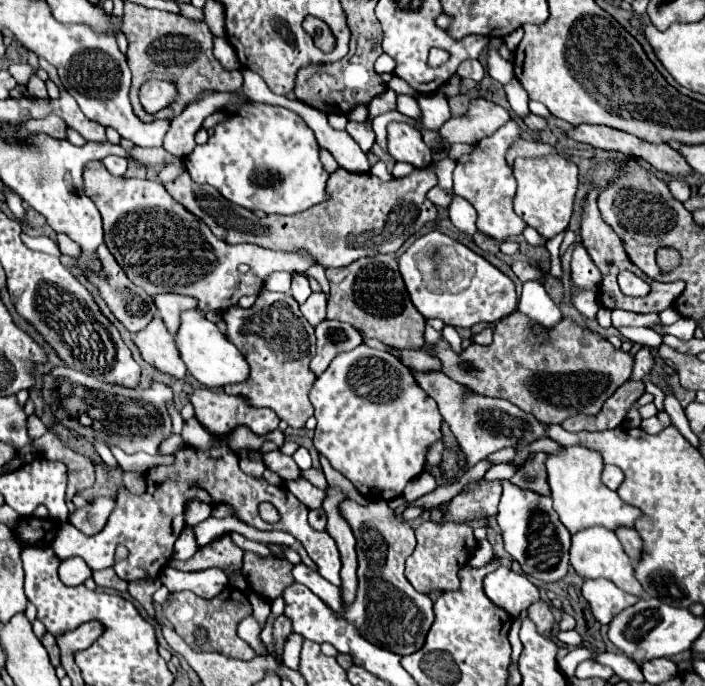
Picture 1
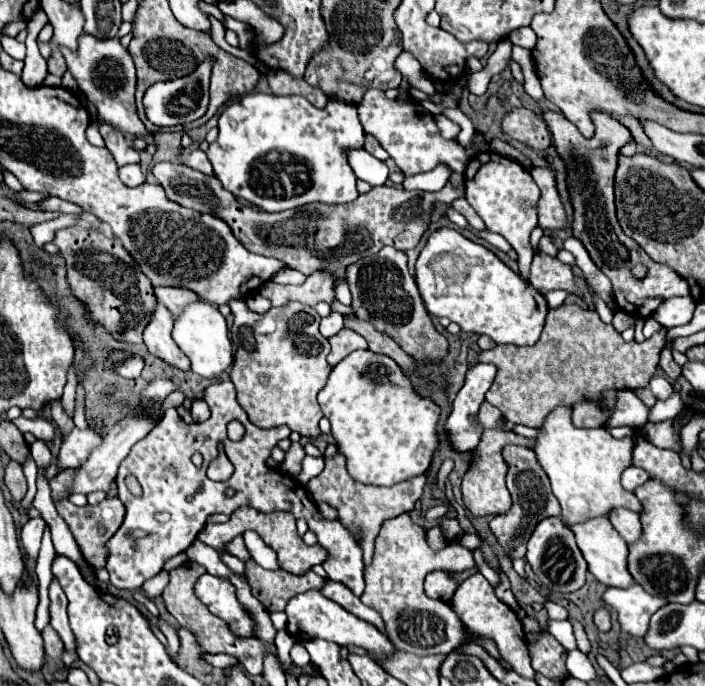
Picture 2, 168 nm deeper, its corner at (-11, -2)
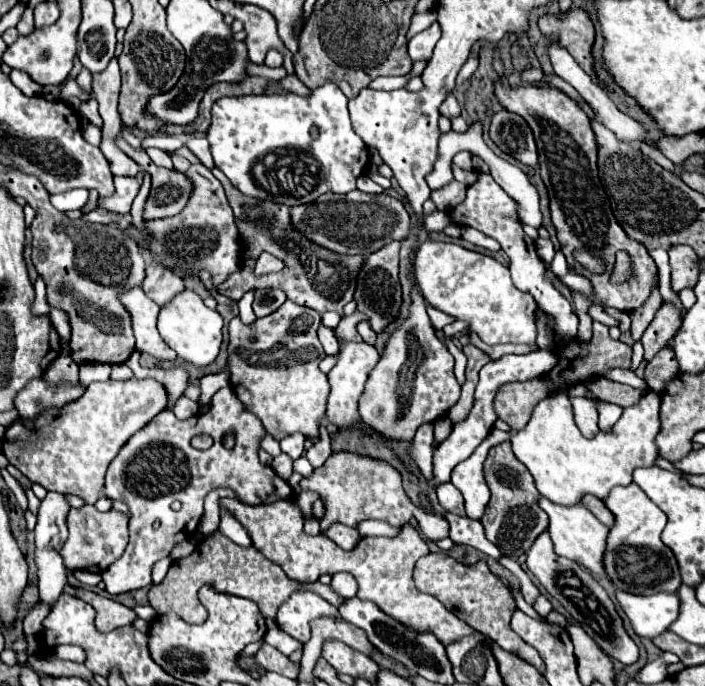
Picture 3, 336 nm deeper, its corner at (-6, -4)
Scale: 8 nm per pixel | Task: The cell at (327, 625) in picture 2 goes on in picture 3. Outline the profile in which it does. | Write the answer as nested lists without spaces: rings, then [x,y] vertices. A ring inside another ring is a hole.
[[[296,590],[290,594],[290,598],[280,606],[276,624],[296,638],[298,642],[308,642],[310,640],[310,626],[308,622],[318,616],[334,616],[338,618],[338,610],[330,606],[322,596],[308,592],[308,590]]]

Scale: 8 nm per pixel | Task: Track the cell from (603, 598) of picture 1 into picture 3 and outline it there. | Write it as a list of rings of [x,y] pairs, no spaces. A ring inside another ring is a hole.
[[[616,592],[620,606],[632,622],[632,628],[642,638],[656,638],[670,628],[678,618],[680,596],[676,592],[658,592],[654,596],[636,596]]]

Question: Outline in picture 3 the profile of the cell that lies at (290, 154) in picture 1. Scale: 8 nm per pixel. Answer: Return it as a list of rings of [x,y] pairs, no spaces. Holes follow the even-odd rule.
[[[332,82],[314,88],[308,98],[292,92],[218,98],[218,102],[214,102],[212,106],[212,126],[206,138],[210,142],[216,166],[226,174],[232,186],[236,186],[246,196],[272,200],[286,206],[310,204],[326,192],[348,194],[356,188],[358,176],[366,174],[366,166],[370,166],[368,148],[352,130],[348,100]],[[312,128],[318,130],[318,136],[312,136]]]

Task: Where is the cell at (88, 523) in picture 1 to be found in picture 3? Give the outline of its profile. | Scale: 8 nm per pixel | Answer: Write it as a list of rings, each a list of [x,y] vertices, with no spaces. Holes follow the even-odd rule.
[[[82,506],[70,508],[66,520],[68,520],[68,538],[60,554],[68,570],[86,570],[100,574],[122,556],[128,544],[128,518],[122,512],[116,510],[98,512],[94,506]]]

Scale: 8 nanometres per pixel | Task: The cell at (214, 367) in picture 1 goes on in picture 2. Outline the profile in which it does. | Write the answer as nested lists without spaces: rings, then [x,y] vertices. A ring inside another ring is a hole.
[[[201,300],[195,304],[189,304],[183,310],[183,314],[175,320],[173,338],[177,346],[183,350],[183,354],[191,360],[191,370],[203,378],[219,378],[233,364],[233,348],[229,340],[229,330],[227,330],[225,318],[213,304],[207,304]]]

